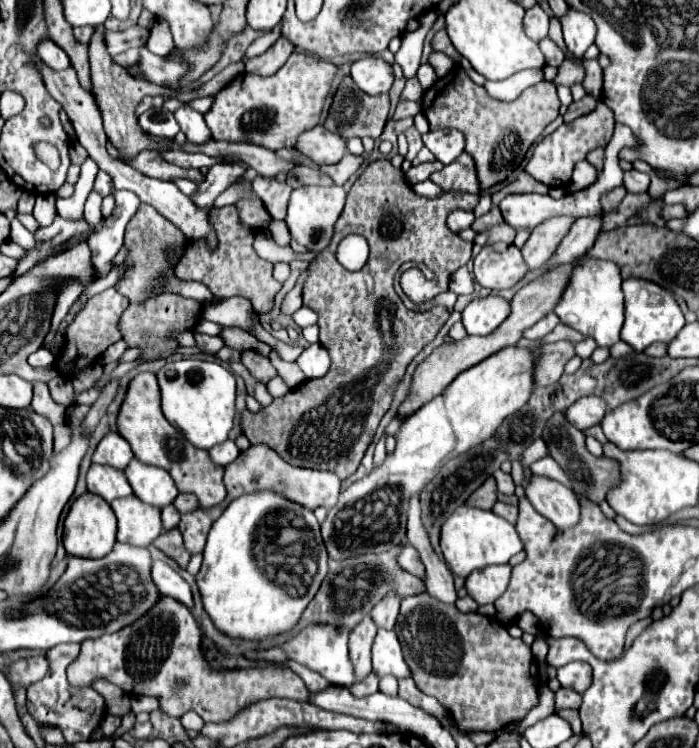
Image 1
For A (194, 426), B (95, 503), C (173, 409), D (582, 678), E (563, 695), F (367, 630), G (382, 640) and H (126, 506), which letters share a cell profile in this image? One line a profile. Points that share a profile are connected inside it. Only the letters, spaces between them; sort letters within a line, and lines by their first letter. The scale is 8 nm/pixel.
A C
B
D
E
F
G
H

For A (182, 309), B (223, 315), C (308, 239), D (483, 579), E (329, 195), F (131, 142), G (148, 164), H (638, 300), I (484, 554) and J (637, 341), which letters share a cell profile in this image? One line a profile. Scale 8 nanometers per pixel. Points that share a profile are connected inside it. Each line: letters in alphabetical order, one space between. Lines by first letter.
A
B
C E
D
F
G
H J
I

